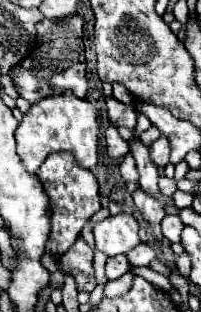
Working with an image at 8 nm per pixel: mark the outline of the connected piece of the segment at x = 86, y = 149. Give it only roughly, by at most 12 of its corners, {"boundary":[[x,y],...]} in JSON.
{"boundary":[[72,92],[32,104],[16,130],[24,168],[70,150],[98,162],[98,112]]}

